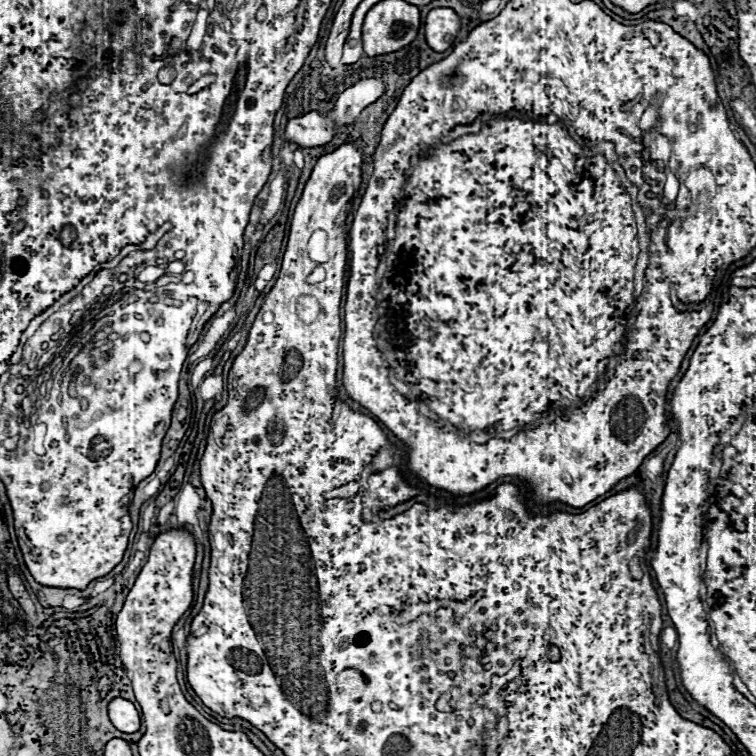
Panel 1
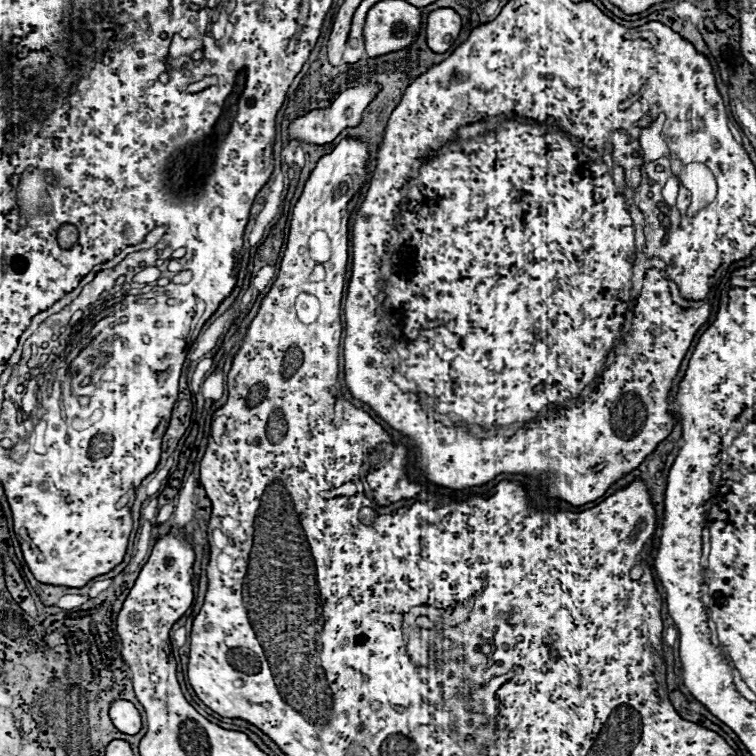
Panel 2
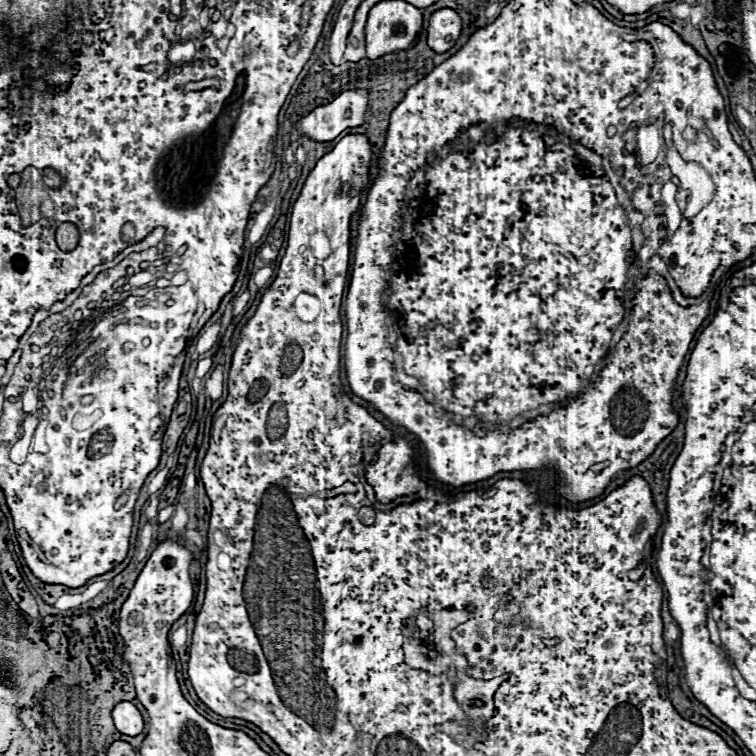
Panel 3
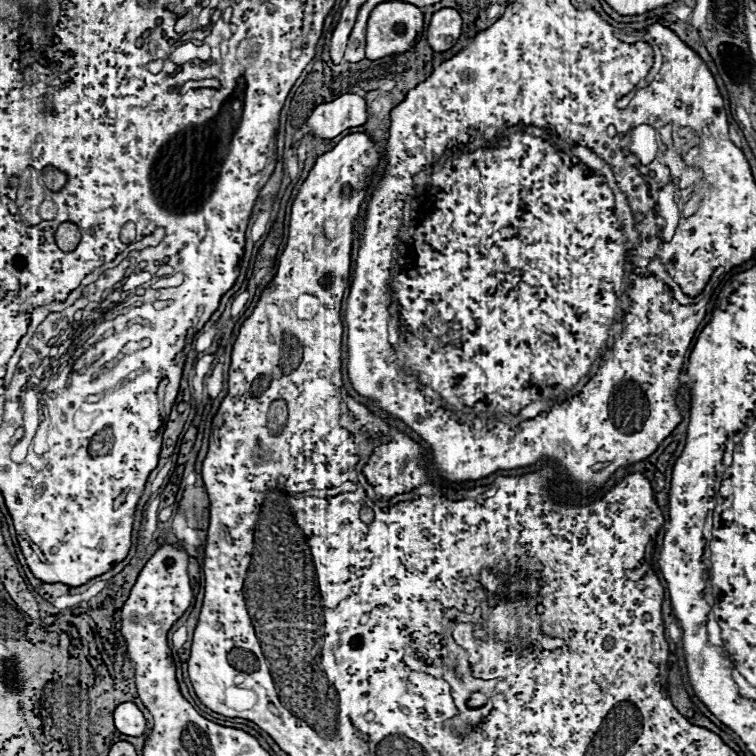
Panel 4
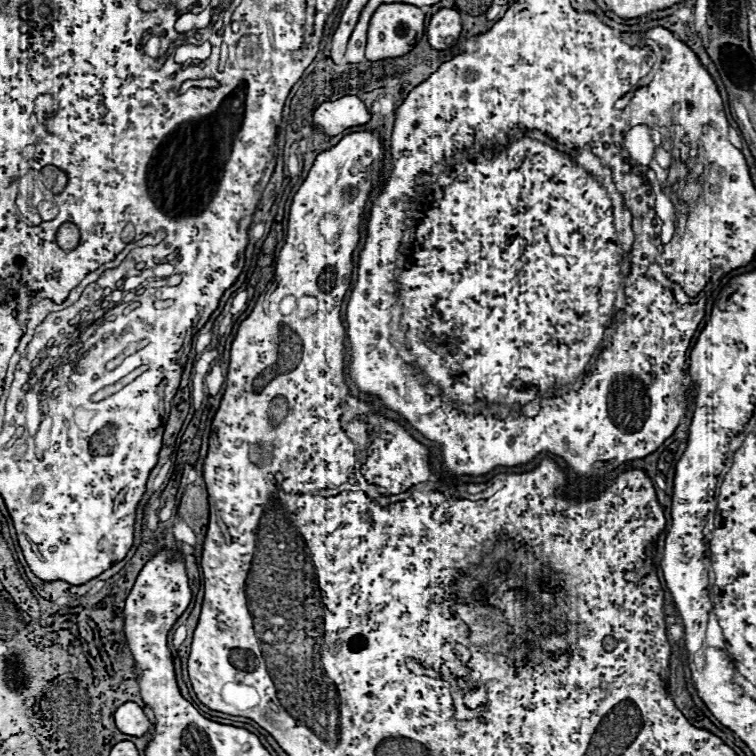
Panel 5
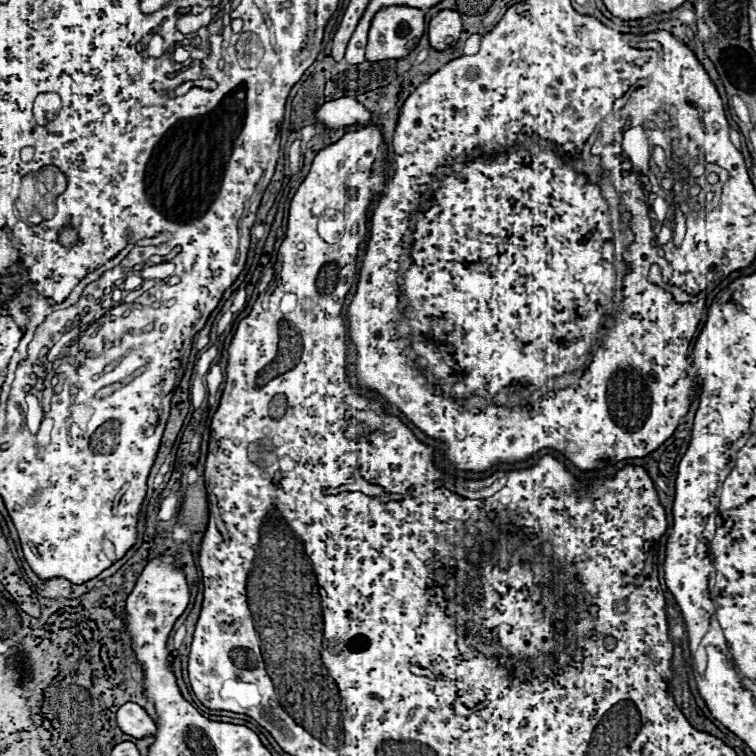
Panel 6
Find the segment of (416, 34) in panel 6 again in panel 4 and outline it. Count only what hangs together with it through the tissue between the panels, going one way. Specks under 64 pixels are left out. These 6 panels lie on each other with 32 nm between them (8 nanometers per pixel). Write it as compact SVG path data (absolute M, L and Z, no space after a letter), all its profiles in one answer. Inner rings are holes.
M382 2L378 4L368 20L368 32L366 32L366 58L378 60L392 54L408 52L416 40L416 36L424 28L424 14L418 6L406 4L406 2Z

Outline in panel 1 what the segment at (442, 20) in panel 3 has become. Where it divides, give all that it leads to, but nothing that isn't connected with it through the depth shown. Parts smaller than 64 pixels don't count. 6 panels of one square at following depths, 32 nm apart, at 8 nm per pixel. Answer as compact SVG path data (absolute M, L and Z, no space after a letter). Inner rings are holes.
M434 8L426 18L426 40L436 52L448 50L460 30L460 18L452 8Z

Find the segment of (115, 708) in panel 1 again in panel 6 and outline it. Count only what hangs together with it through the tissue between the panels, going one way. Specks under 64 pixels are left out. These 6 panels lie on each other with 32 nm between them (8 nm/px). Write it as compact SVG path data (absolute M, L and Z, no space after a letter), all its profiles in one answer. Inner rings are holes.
M134 702L120 706L116 718L118 718L118 726L122 728L124 734L130 734L134 738L148 738L148 736L156 734L154 720L146 714L144 708L140 708Z

